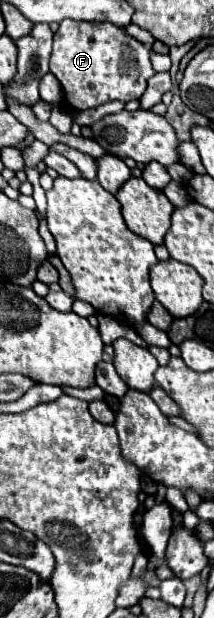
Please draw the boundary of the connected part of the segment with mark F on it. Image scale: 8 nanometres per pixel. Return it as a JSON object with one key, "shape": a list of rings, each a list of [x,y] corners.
{"shape":[[[76,20],[60,22],[60,28],[54,34],[50,72],[58,78],[64,90],[64,108],[80,112],[112,100],[138,100],[146,90],[148,78],[154,76],[150,48],[142,42],[112,24],[88,24]]]}

